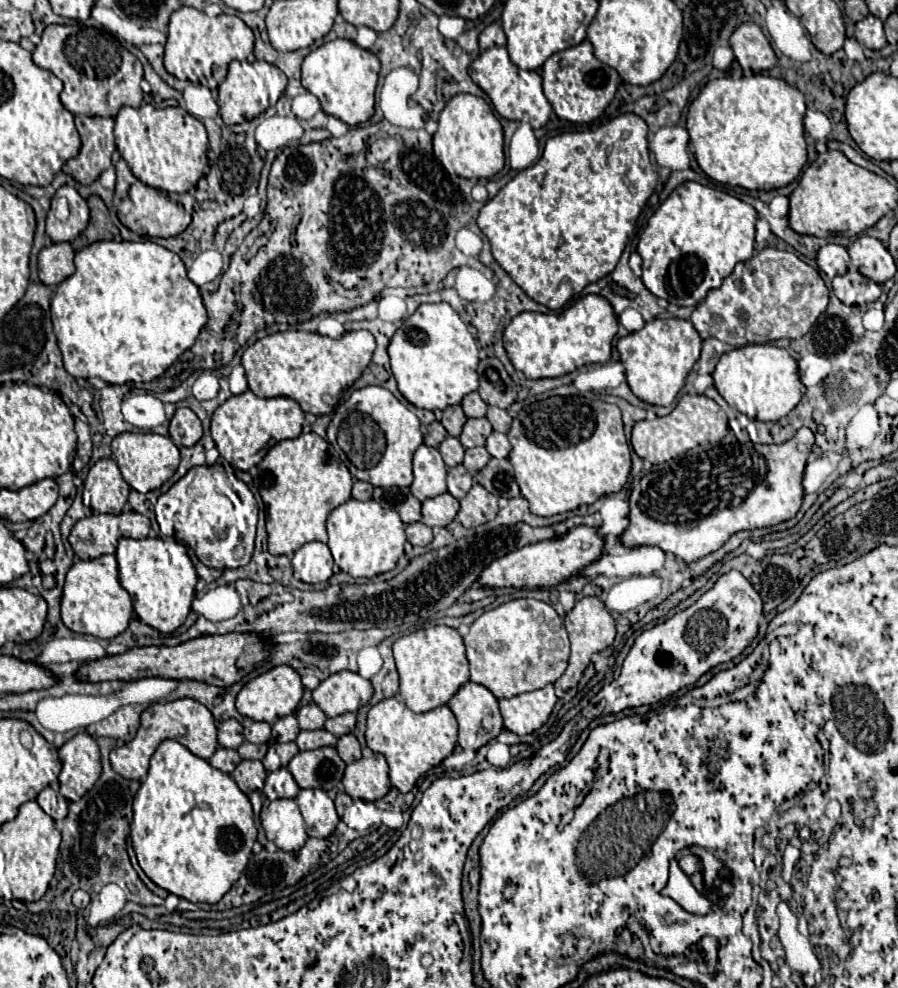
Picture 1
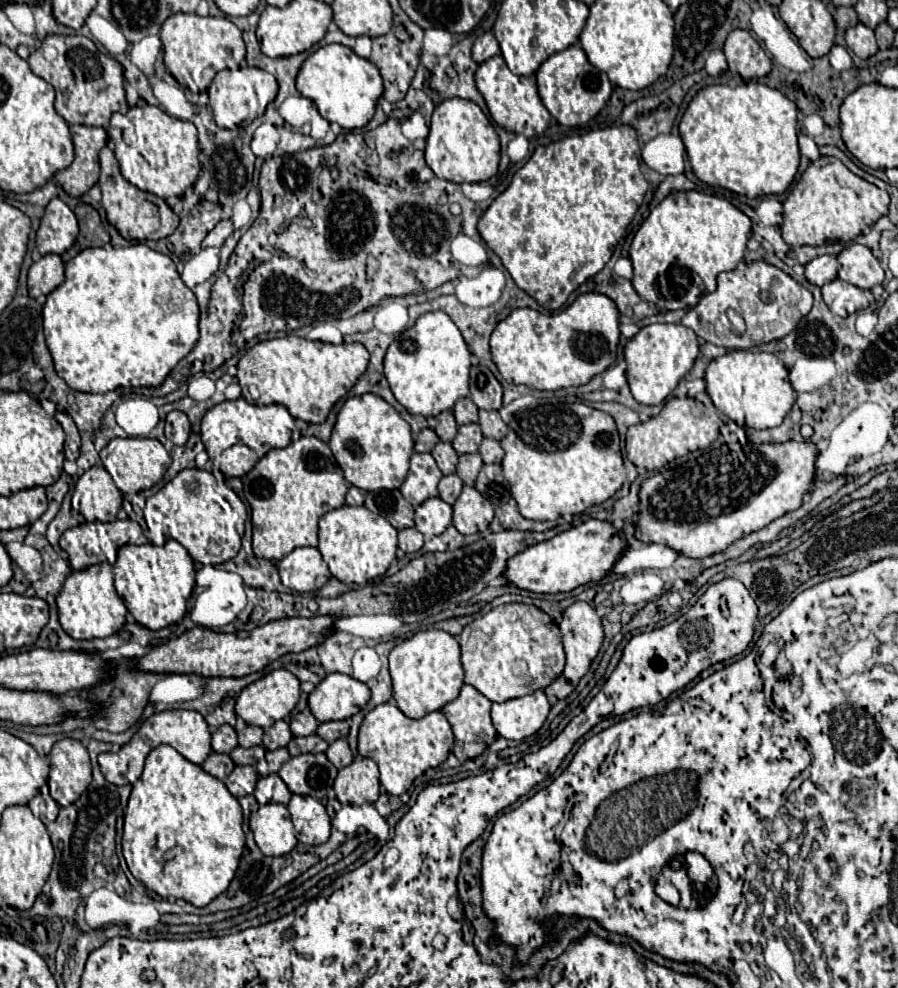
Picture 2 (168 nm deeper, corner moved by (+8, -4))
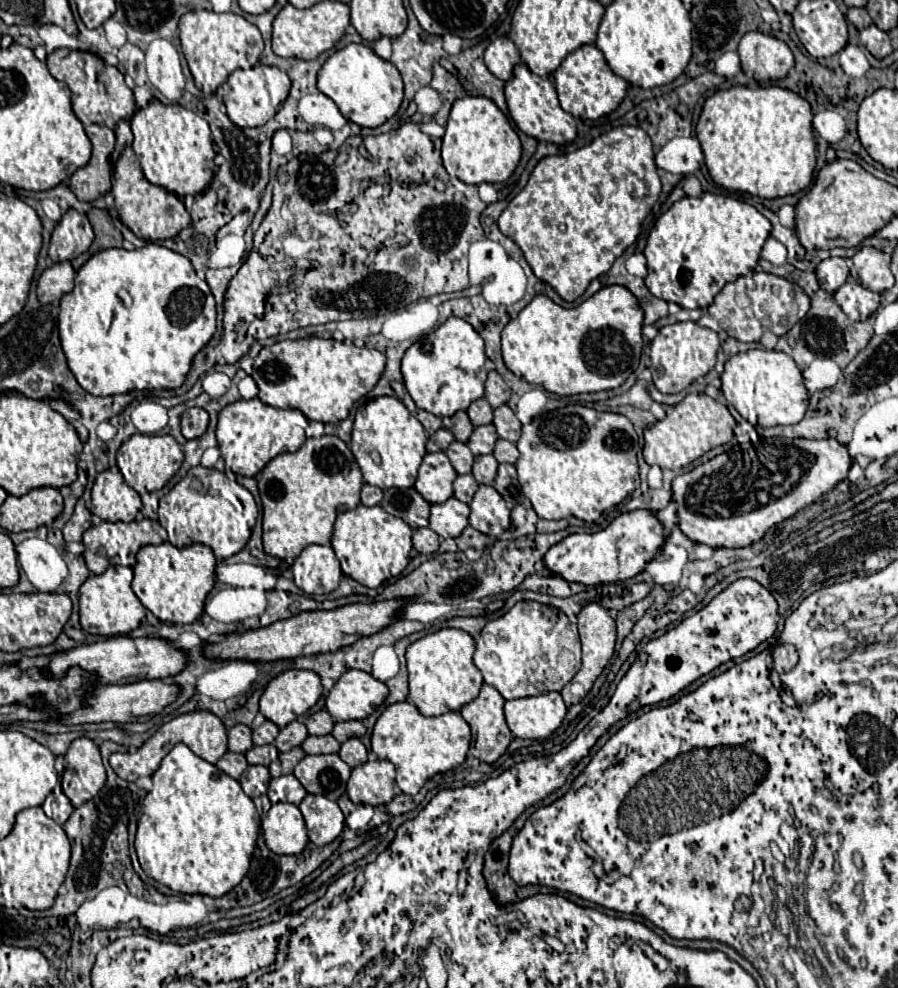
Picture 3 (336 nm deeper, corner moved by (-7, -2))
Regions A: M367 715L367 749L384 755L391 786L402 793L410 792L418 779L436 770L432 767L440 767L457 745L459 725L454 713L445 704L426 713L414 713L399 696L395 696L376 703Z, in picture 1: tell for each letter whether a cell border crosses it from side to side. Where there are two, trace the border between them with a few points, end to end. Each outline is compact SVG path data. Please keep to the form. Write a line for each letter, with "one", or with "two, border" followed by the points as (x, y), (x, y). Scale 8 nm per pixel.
A: one

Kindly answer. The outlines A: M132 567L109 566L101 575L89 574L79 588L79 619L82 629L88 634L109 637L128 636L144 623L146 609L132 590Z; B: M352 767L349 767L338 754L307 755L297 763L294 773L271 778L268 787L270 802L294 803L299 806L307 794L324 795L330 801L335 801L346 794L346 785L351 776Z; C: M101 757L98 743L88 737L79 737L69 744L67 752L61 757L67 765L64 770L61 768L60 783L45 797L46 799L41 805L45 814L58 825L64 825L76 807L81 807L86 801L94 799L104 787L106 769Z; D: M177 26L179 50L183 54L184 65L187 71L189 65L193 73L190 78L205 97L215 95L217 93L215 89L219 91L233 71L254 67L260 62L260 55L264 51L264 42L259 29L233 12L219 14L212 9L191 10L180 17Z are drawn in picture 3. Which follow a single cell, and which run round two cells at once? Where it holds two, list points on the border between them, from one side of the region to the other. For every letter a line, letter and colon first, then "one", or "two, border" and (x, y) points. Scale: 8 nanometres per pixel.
A: one
B: two, border (291, 774), (299, 783), (308, 793)
C: two, border (60, 783), (62, 792), (75, 807)
D: one

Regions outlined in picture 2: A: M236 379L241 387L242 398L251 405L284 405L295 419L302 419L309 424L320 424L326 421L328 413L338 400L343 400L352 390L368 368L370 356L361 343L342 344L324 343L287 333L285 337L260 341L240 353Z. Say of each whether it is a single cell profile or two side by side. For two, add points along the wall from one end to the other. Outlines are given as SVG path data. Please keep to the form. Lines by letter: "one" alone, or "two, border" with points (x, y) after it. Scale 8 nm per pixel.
A: one

